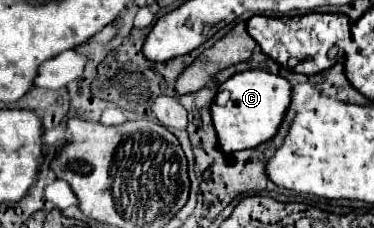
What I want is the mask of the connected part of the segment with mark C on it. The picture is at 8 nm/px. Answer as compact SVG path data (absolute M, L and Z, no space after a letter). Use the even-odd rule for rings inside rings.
M243 71L227 79L221 87L231 93L231 101L223 107L211 107L213 125L219 137L219 145L225 153L235 153L243 149L253 149L269 139L273 139L285 119L285 113L293 99L293 87L287 79L267 73L267 71Z

